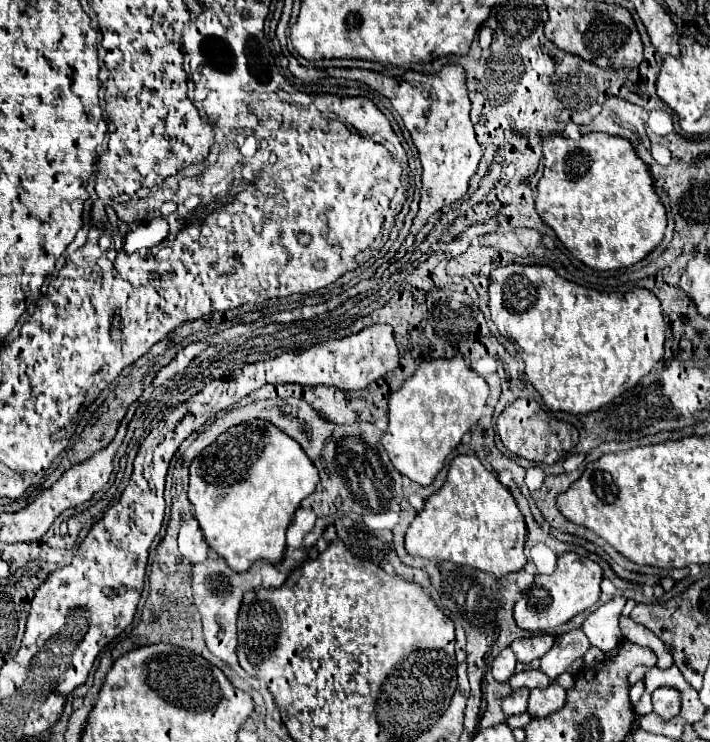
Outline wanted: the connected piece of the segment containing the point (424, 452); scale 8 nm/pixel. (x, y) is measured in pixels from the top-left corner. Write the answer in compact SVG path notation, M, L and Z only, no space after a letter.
M461 354L421 362L415 374L389 396L389 428L381 442L397 472L421 486L429 486L443 468L449 452L481 418L487 396L487 382L465 364Z

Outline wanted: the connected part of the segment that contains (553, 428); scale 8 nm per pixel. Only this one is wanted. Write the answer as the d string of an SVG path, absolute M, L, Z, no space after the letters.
M519 398L513 404L509 404L497 418L497 432L503 442L503 446L513 452L519 458L527 458L537 464L555 464L561 458L565 458L571 448L579 442L579 432L575 426L555 420L549 416L535 400Z

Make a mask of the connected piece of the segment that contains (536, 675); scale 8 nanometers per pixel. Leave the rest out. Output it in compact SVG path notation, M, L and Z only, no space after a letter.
M525 670L521 674L515 674L509 680L509 686L513 690L519 690L519 688L529 688L529 690L533 690L533 688L547 688L549 680L539 670Z

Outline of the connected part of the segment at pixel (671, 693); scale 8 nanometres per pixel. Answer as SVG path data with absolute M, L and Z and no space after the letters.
M669 686L657 688L651 694L651 702L653 702L653 712L663 718L663 720L671 720L673 716L679 714L681 708L681 694Z

